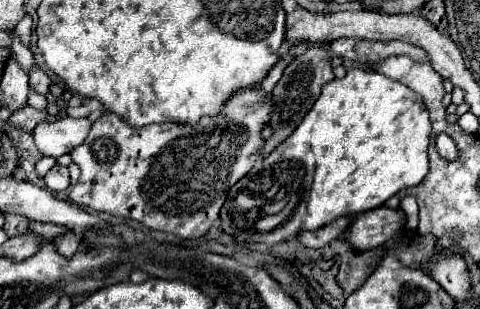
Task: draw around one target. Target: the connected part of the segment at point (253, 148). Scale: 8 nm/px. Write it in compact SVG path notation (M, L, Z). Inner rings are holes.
M262 89L238 91L238 95L234 95L234 99L226 103L224 111L218 113L218 117L200 119L196 127L180 123L162 123L150 125L146 129L142 127L138 131L122 123L122 119L116 119L114 113L104 111L104 115L92 123L86 141L74 147L70 153L72 161L82 169L78 183L70 191L70 201L82 207L90 207L94 211L136 219L148 229L174 233L180 239L200 239L218 219L220 207L224 205L230 187L238 183L260 157L260 129L270 119L270 107L272 101L262 93Z

